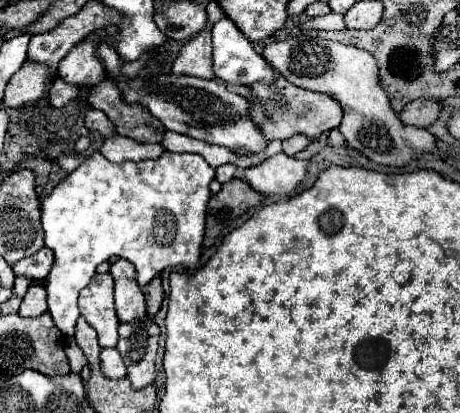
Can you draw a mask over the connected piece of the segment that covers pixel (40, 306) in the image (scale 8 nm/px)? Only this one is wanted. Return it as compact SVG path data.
M30 285L22 305L20 305L20 315L22 317L38 317L42 313L46 313L46 289L42 285Z

